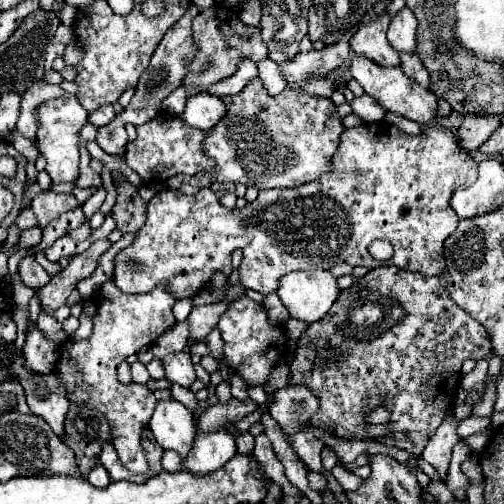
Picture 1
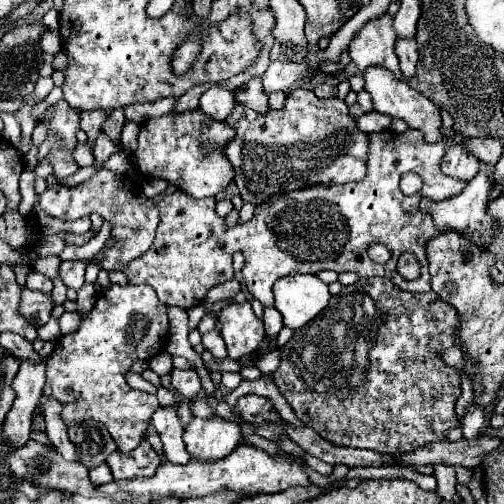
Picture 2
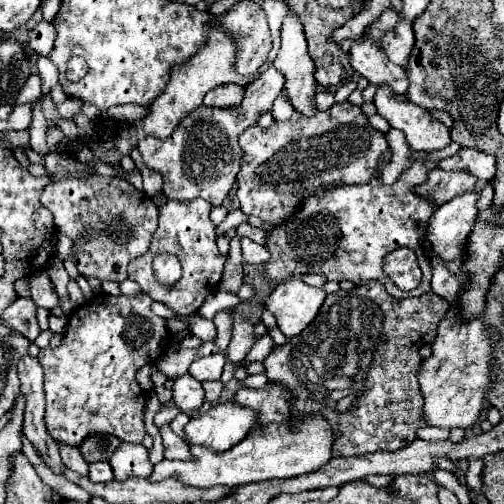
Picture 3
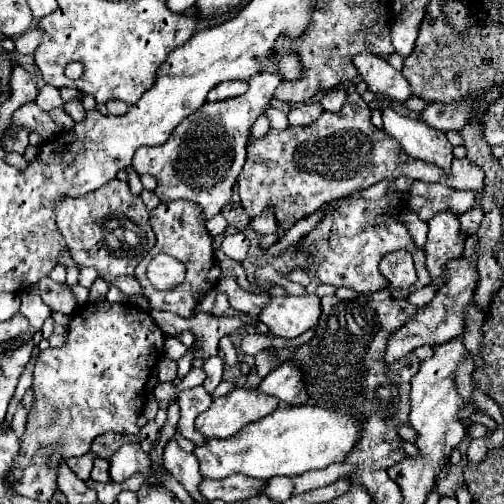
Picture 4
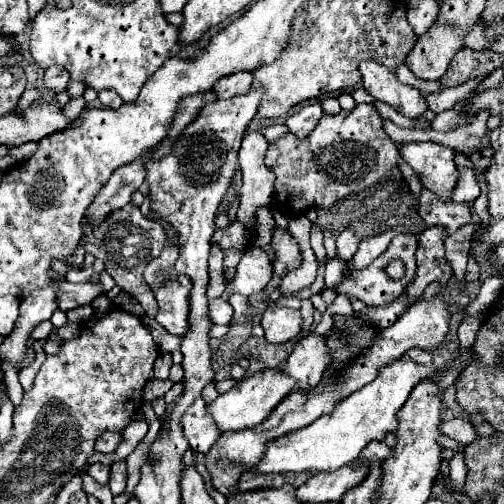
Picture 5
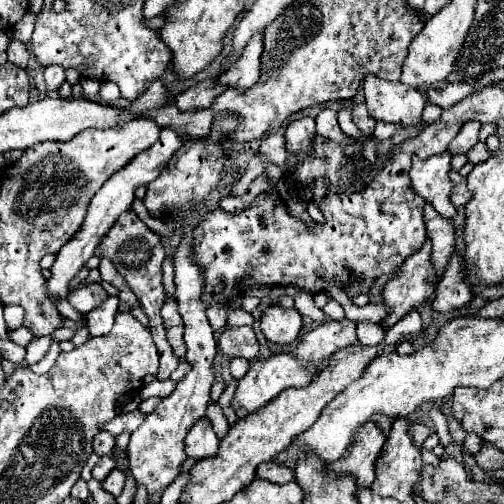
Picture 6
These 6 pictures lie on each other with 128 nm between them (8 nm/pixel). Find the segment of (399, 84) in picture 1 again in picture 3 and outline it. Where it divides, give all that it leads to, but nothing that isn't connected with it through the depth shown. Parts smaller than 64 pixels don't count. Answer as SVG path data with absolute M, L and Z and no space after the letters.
M390 86L378 88L374 104L392 128L404 132L408 146L416 152L434 152L452 142L450 130L442 122L434 120L426 108L414 102L398 102Z

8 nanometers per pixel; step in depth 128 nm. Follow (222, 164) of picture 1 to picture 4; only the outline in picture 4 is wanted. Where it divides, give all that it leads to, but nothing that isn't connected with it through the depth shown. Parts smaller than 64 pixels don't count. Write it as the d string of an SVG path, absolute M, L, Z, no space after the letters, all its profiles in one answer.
M350 94L342 106L340 112L322 112L320 118L308 126L288 126L286 130L270 130L266 138L254 140L248 146L248 158L246 164L238 176L238 188L240 188L240 200L244 210L248 212L250 218L258 216L264 210L272 210L276 214L278 226L288 230L292 228L298 220L310 216L316 212L320 206L334 202L338 198L346 198L358 190L364 190L380 180L394 180L398 176L408 176L412 180L422 180L422 182L438 182L446 184L448 188L456 190L472 190L472 192L482 192L484 188L484 172L470 164L466 158L458 160L454 158L452 168L446 172L434 164L422 162L422 160L412 160L408 158L406 162L398 162L402 154L402 148L392 140L384 130L378 130L370 122L370 108L362 100L360 94Z

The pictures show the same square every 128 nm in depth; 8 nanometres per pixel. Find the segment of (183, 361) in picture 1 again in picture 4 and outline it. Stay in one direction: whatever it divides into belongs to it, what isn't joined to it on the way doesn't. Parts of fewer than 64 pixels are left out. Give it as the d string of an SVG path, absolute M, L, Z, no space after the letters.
M196 386L192 390L184 390L178 394L178 406L180 406L180 422L178 422L178 432L194 442L194 444L204 444L204 436L200 436L200 432L196 432L194 420L198 414L202 414L208 406L212 404L210 394L202 388Z

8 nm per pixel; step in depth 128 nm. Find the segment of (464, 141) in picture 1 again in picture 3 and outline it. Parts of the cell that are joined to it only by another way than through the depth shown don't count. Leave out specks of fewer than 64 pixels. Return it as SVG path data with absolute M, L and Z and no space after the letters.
M434 168L428 174L428 184L420 184L416 188L418 196L428 196L436 208L446 200L460 196L460 192L474 192L476 178L468 172L442 172Z

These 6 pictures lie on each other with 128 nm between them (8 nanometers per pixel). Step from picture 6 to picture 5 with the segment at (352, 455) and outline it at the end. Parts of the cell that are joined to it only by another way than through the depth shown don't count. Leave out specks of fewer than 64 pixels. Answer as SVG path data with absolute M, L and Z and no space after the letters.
M348 464L332 472L318 472L306 484L298 488L298 500L302 502L340 502L348 488L364 482L368 464Z

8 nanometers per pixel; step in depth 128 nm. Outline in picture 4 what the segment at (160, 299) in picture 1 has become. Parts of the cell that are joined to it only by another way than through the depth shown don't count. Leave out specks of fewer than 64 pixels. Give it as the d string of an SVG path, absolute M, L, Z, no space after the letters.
M84 304L74 312L68 326L68 338L62 348L46 348L40 352L34 366L34 404L32 416L28 416L26 432L20 438L20 456L8 472L8 484L14 494L48 502L58 490L56 468L74 456L90 452L92 440L104 432L136 434L136 420L142 414L146 402L146 382L154 366L164 356L164 334L154 324L150 314L130 304Z

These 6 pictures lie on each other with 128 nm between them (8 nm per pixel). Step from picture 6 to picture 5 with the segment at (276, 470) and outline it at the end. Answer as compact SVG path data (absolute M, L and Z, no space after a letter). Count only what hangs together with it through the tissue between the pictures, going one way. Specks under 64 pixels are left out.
M244 472L236 492L250 492L260 488L282 488L284 482L286 482L286 476L256 476L256 472Z

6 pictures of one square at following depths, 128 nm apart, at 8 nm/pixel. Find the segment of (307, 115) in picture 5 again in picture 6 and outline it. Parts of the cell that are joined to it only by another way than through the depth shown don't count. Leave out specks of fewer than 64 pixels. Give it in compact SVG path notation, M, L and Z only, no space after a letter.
M300 118L296 122L292 122L286 132L286 150L292 152L308 152L308 144L312 144L312 136L316 136L314 130L314 118Z

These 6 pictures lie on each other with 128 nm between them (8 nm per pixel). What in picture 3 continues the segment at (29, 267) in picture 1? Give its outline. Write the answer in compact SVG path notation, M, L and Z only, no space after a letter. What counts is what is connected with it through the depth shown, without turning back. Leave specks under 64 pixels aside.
M44 270L36 272L30 278L30 292L32 292L32 300L46 310L60 306L60 298L58 298L58 294L56 294L56 290L54 290L54 286Z

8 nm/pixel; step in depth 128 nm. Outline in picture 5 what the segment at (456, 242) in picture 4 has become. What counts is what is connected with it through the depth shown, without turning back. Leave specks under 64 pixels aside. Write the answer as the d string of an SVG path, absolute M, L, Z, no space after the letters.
M426 228L418 236L418 250L416 250L416 278L406 288L408 304L416 302L428 284L448 284L452 278L452 268L444 258L444 228Z

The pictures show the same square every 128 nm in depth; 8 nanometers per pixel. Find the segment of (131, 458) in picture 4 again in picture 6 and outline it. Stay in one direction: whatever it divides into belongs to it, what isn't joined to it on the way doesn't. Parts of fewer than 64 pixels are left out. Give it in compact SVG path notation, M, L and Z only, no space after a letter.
M114 468L110 474L108 474L108 478L102 482L102 488L106 490L106 492L110 492L112 496L120 496L122 494L122 488L124 488L124 472L122 470L118 470L118 468Z

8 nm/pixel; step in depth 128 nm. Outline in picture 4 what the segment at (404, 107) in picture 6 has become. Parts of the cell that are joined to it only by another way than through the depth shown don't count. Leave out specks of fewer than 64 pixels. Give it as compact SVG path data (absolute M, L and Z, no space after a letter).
M358 54L354 56L354 64L362 80L368 84L368 90L372 90L374 94L388 96L396 102L406 102L412 96L408 80L386 60L374 54Z

